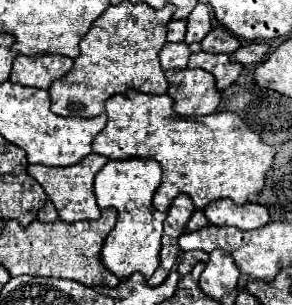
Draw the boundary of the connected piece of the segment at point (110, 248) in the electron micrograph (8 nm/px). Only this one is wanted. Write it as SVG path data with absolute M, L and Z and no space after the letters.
M132 158L132 160L110 160L94 180L94 194L98 198L100 208L116 208L118 222L108 234L104 248L100 252L102 266L110 270L120 280L140 272L150 278L158 268L160 254L160 238L162 238L162 222L166 212L158 212L152 206L152 196L160 186L162 170L156 160L148 158Z

